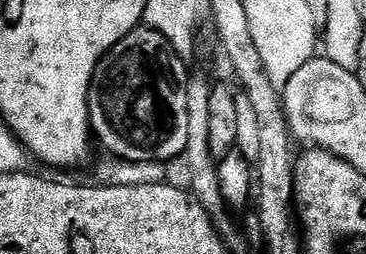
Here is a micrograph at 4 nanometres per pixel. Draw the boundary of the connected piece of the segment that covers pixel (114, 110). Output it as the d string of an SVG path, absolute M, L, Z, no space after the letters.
M139 25L128 37L121 39L115 47L110 48L106 55L96 65L94 76L88 89L88 113L90 114L90 129L95 140L102 142L106 151L111 151L113 158L127 163L160 163L169 164L169 159L185 156L188 145L188 85L192 78L191 72L186 72L187 60L176 53L176 49L160 33L150 27Z

